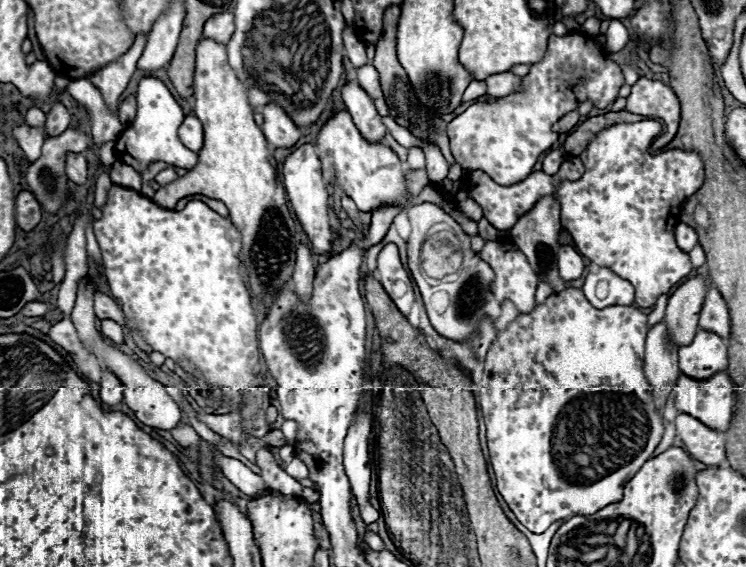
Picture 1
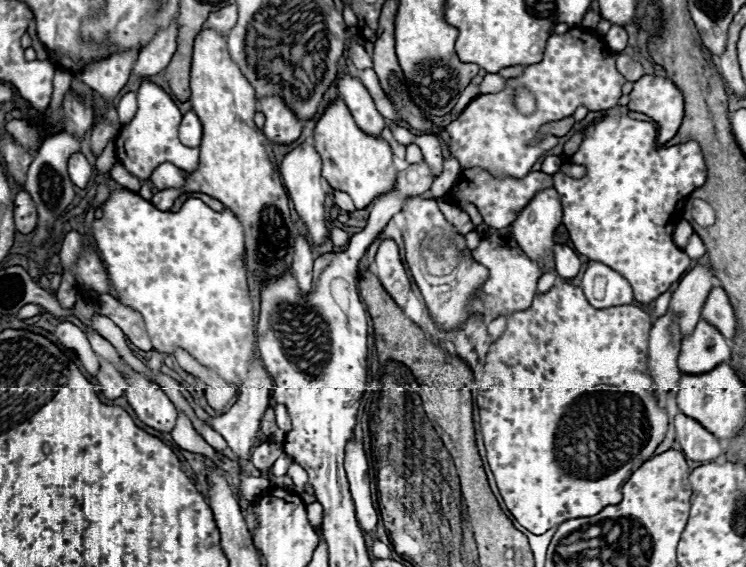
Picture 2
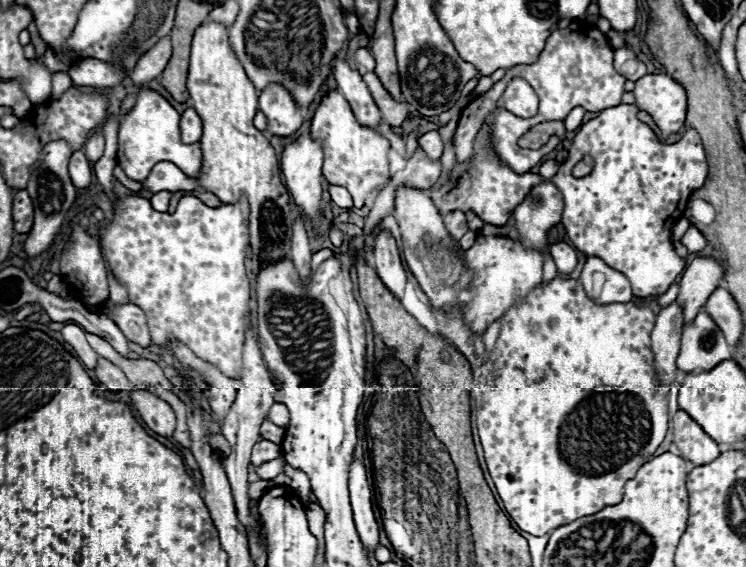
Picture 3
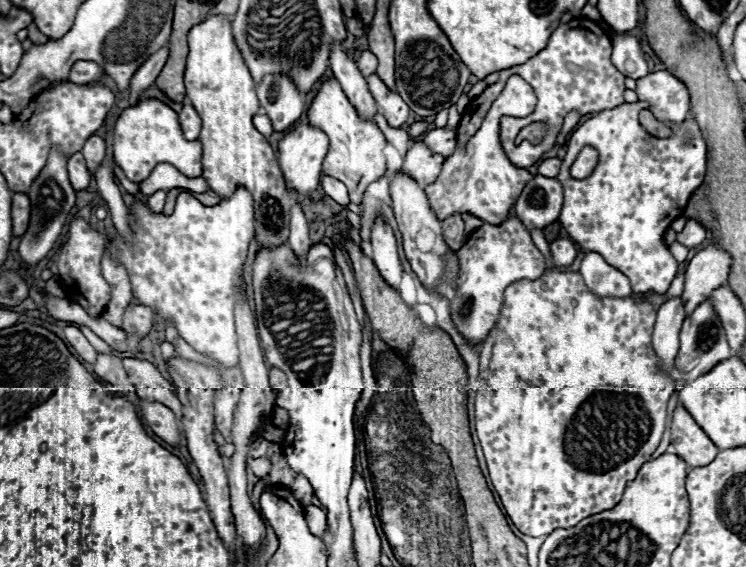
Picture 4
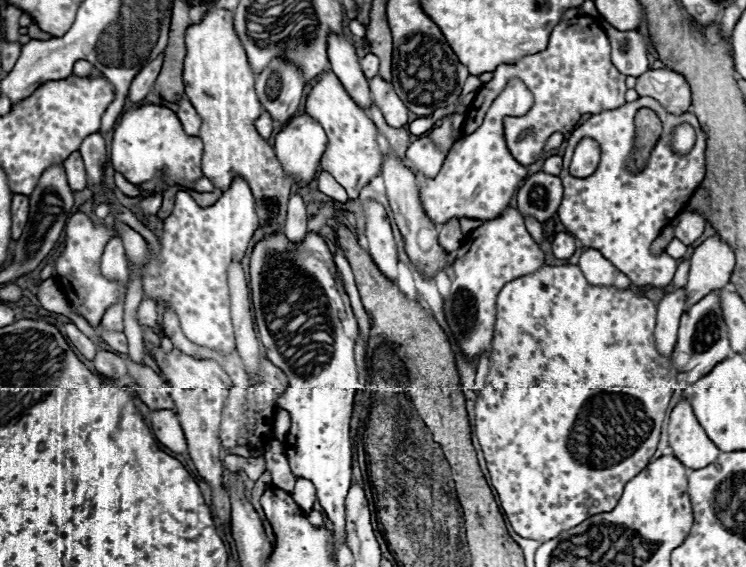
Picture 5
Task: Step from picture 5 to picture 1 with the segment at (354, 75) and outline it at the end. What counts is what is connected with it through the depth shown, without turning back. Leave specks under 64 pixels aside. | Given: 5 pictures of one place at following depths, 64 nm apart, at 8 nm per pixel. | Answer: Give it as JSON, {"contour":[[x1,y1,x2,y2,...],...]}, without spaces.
{"contour":[[348,82,342,88,342,98,360,134,372,144,382,142,386,136,386,126,382,124,382,116,376,112,372,98,368,98,368,94,356,82]]}

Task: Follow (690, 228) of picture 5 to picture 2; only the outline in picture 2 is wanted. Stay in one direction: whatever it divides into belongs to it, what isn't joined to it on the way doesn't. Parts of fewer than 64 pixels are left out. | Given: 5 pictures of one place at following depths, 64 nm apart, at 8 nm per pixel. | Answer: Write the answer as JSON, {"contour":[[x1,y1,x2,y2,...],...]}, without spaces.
{"contour":[[694,234,692,238,690,238,690,242,688,242,688,246,684,248,684,252,694,260,694,262,698,262,702,256,704,256,704,252,706,252,706,248,704,248,704,244,702,244,702,240]]}

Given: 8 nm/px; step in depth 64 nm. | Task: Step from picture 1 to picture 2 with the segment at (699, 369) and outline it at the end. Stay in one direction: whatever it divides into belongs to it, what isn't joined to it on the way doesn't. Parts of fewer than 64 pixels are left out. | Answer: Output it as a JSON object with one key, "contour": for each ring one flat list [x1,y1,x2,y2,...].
{"contour":[[700,320,692,336,682,340,678,366,682,372,690,376,702,376,728,360,730,360,728,342,714,326]]}

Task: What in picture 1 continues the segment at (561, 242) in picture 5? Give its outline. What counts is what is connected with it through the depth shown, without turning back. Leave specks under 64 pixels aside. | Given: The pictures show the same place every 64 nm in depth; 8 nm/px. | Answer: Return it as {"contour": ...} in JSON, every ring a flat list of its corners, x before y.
{"contour":[[562,246,558,254,558,268,564,282,578,280,584,272,584,260,572,246]]}

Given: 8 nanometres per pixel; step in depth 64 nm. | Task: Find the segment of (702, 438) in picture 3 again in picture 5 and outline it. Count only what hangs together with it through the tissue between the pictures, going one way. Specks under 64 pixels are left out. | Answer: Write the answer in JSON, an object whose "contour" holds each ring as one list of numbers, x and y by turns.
{"contour":[[686,400,678,402,670,414,668,422,668,438,674,450,674,456,692,470,708,466,708,462,716,460,720,450,706,436,704,428,696,422,692,408]]}

